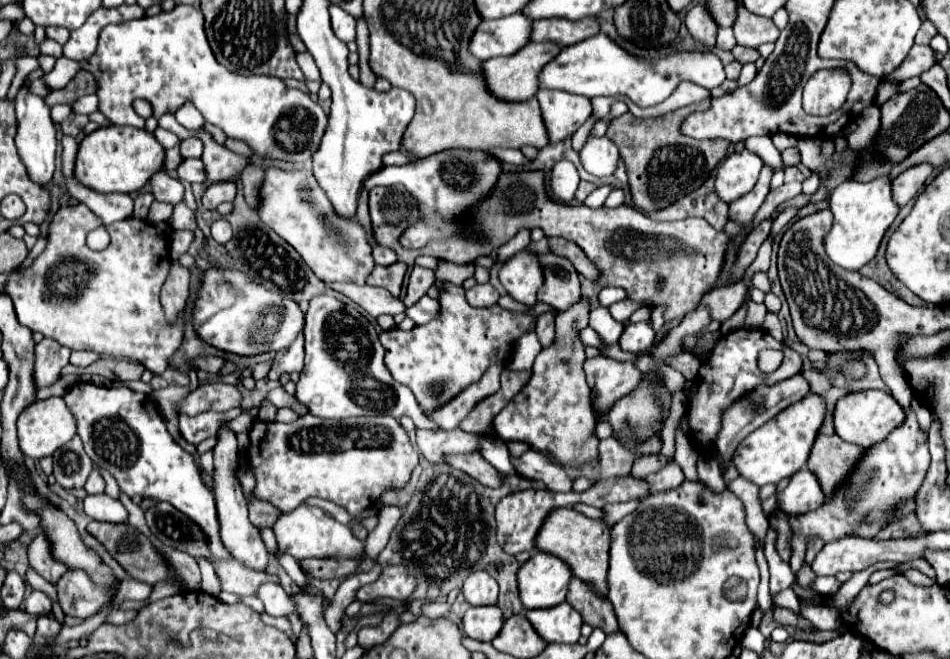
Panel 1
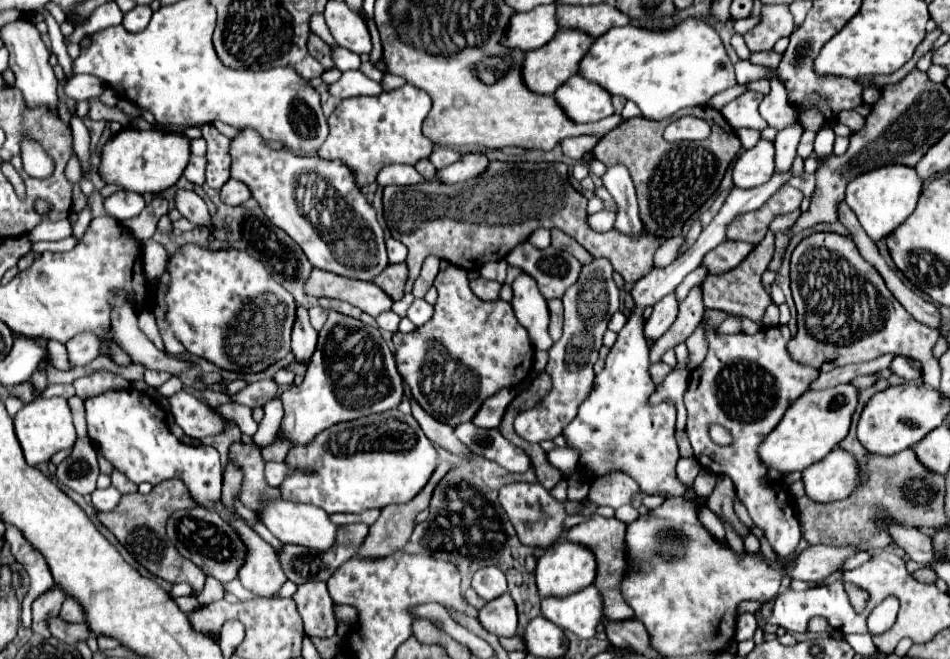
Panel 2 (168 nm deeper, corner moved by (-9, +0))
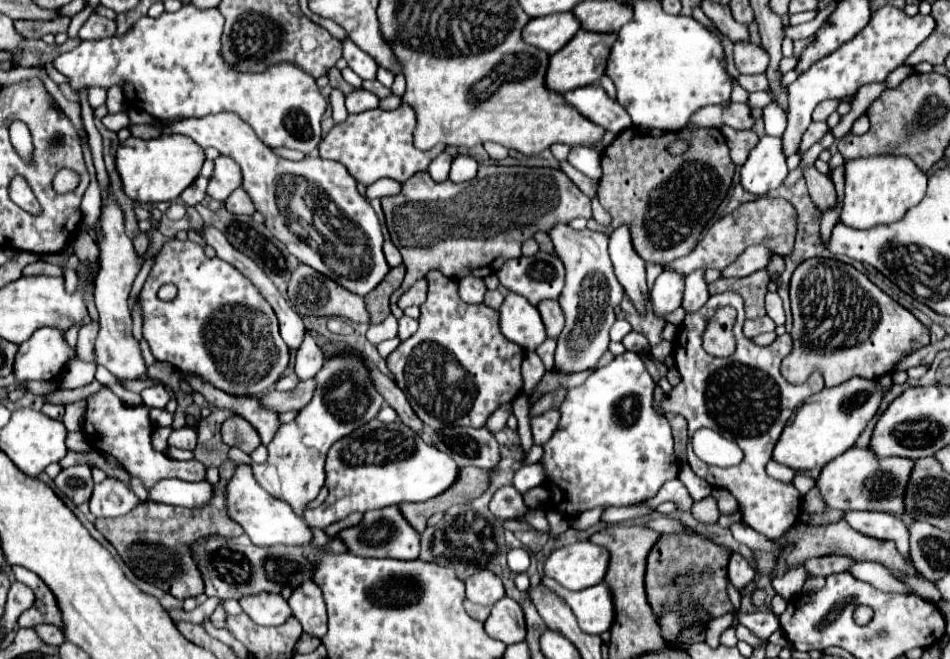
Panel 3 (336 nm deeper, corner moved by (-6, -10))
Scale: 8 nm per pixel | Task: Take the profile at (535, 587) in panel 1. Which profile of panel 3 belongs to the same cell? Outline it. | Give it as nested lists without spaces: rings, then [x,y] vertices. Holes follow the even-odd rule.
[[[588,540],[576,542],[554,550],[546,564],[544,576],[554,578],[558,584],[570,590],[590,588],[602,582],[608,568],[608,550]]]

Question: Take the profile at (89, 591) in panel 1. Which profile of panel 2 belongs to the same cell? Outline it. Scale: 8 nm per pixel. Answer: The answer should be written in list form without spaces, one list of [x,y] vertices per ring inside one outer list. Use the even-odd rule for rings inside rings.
[[[73,598],[63,602],[59,616],[61,616],[61,620],[65,620],[65,622],[73,622],[73,624],[83,622],[83,618],[85,618],[85,614],[81,614],[81,606],[77,606],[77,602],[73,602]]]

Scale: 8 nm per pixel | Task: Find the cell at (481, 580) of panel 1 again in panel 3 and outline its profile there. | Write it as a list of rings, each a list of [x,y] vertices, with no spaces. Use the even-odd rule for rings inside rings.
[[[480,570],[466,580],[466,598],[474,604],[494,606],[500,598],[504,598],[502,580],[488,570]]]

